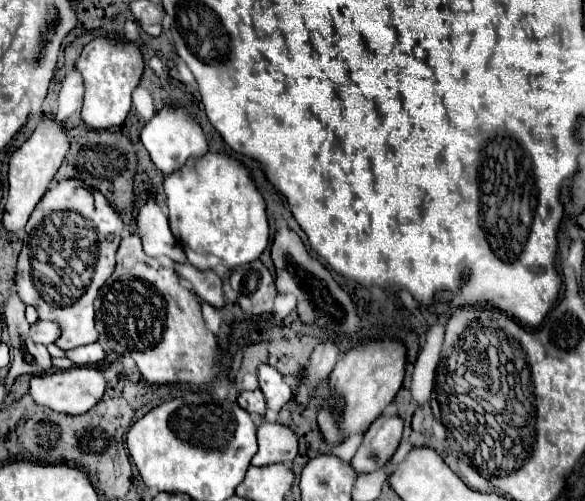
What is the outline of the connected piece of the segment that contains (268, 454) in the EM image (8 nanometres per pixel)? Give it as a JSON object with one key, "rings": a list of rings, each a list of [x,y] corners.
{"rings":[[[265,423],[257,429],[259,449],[251,459],[251,465],[265,467],[273,463],[283,463],[295,459],[297,455],[297,435],[279,423]]]}

